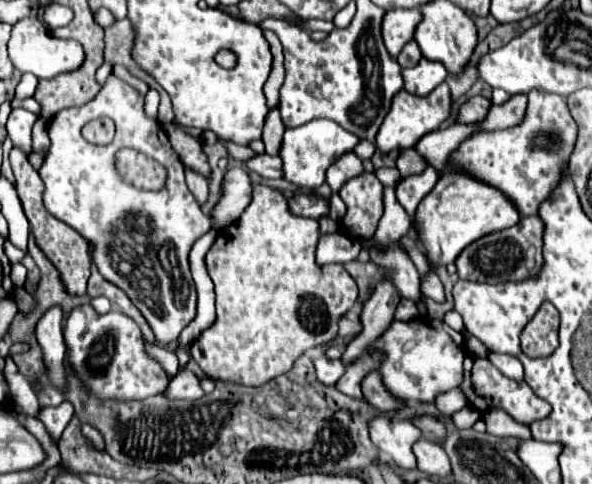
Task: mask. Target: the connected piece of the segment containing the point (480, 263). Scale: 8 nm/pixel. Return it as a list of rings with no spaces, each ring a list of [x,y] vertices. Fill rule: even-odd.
[[[523,216],[515,226],[491,232],[483,236],[481,240],[475,240],[469,244],[455,260],[457,274],[463,280],[473,282],[489,282],[489,284],[501,284],[507,280],[523,280],[527,276],[537,274],[543,266],[541,256],[541,236],[543,236],[543,222],[539,216]]]

